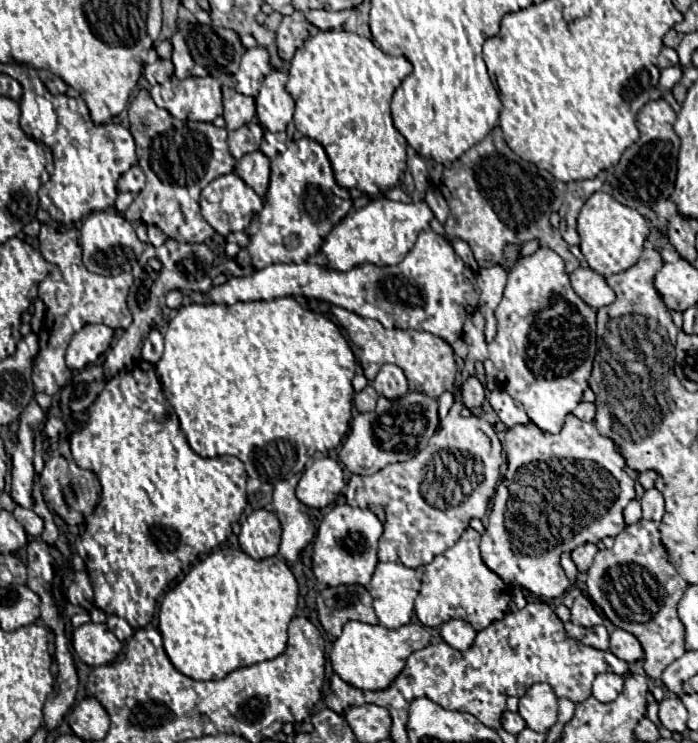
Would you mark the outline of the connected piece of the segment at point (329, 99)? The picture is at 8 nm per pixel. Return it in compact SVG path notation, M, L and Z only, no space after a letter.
M317 31L295 51L287 81L287 91L295 99L295 127L301 135L323 145L341 187L355 187L367 195L379 195L399 183L405 171L407 141L393 125L391 97L409 73L411 63L405 57L387 55L371 39L347 31Z

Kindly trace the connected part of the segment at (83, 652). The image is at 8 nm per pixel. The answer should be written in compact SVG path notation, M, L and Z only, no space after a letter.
M85 623L77 627L72 632L71 641L81 661L91 667L111 663L123 647L105 623Z

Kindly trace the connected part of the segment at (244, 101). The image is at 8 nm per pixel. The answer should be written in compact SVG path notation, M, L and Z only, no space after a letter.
M231 87L223 89L223 105L225 105L223 117L227 121L227 131L239 129L241 125L255 119L255 99L241 95Z

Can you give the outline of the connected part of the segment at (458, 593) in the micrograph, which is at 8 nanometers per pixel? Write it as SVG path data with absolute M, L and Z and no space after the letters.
M469 527L453 547L435 557L431 563L415 569L421 581L421 591L415 599L415 613L423 625L439 627L449 619L463 619L475 631L481 631L505 615L511 599L509 587L497 573L483 565L479 541L481 535Z

